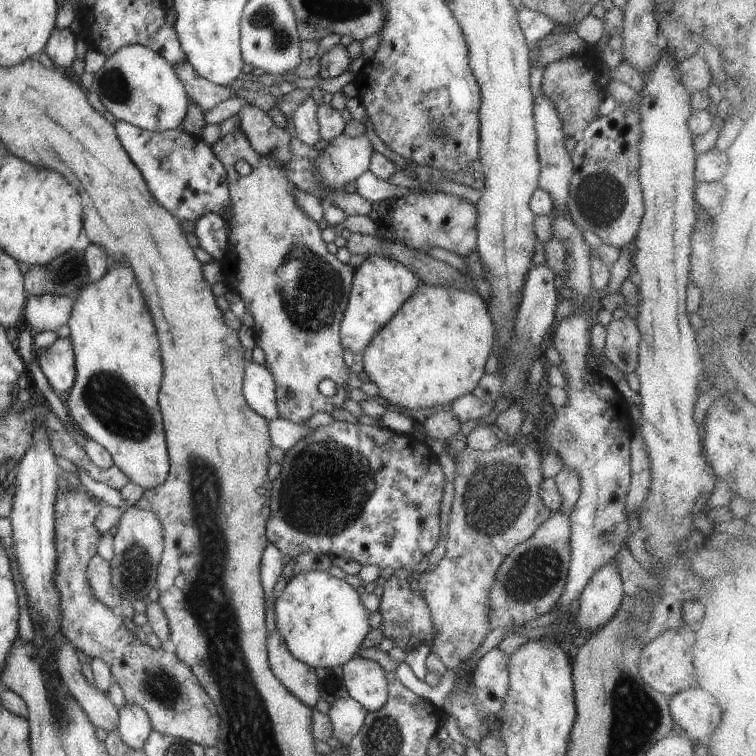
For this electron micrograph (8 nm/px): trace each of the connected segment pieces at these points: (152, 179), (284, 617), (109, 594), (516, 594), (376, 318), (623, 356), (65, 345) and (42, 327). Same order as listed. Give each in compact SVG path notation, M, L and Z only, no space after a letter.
M119 120L114 122L114 126L128 156L140 168L150 192L168 212L180 218L180 222L196 221L208 212L223 216L228 210L230 183L226 167L200 135L188 134L182 126L162 132L142 130Z
M322 570L300 572L290 577L285 583L286 586L276 593L275 622L278 632L284 637L288 650L294 658L316 669L343 666L348 660L358 656L364 636L373 628L368 622L371 612L362 604L356 589L344 579L334 577L329 571Z
M96 554L88 563L87 572L88 582L92 592L94 592L94 596L112 610L118 611L122 608L120 590L114 588L114 584L112 584L110 563Z
M555 512L534 534L517 544L496 572L488 598L488 628L521 626L550 612L564 592L570 564L571 522L567 514Z
M380 254L364 256L365 261L355 269L350 298L340 327L341 345L352 354L362 355L366 346L370 346L372 338L380 332L388 320L418 290L422 280L404 264L390 260Z
M630 317L612 320L606 326L604 354L625 375L636 372L639 365L641 332Z
M59 337L48 350L37 355L37 367L44 371L56 394L68 392L75 381L75 352L71 337Z
M60 294L29 295L24 307L23 318L33 334L57 332L64 324L69 324L74 301Z

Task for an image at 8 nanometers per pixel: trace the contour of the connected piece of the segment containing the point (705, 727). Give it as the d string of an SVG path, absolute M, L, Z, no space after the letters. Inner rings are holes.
M696 686L671 696L670 714L686 735L707 742L722 722L722 710L716 696Z

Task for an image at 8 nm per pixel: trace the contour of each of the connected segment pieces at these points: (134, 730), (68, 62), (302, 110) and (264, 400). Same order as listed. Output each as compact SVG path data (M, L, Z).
M126 702L119 707L118 732L122 740L134 750L143 750L144 743L153 731L150 716L138 704Z
M54 28L43 52L49 55L57 69L70 73L70 68L76 58L76 41L70 28L64 28L64 30Z
M310 95L291 114L292 120L294 120L294 136L311 149L321 138L317 117L318 108L318 104Z
M250 362L244 372L244 396L248 404L268 421L279 416L275 392L276 383L268 367Z

